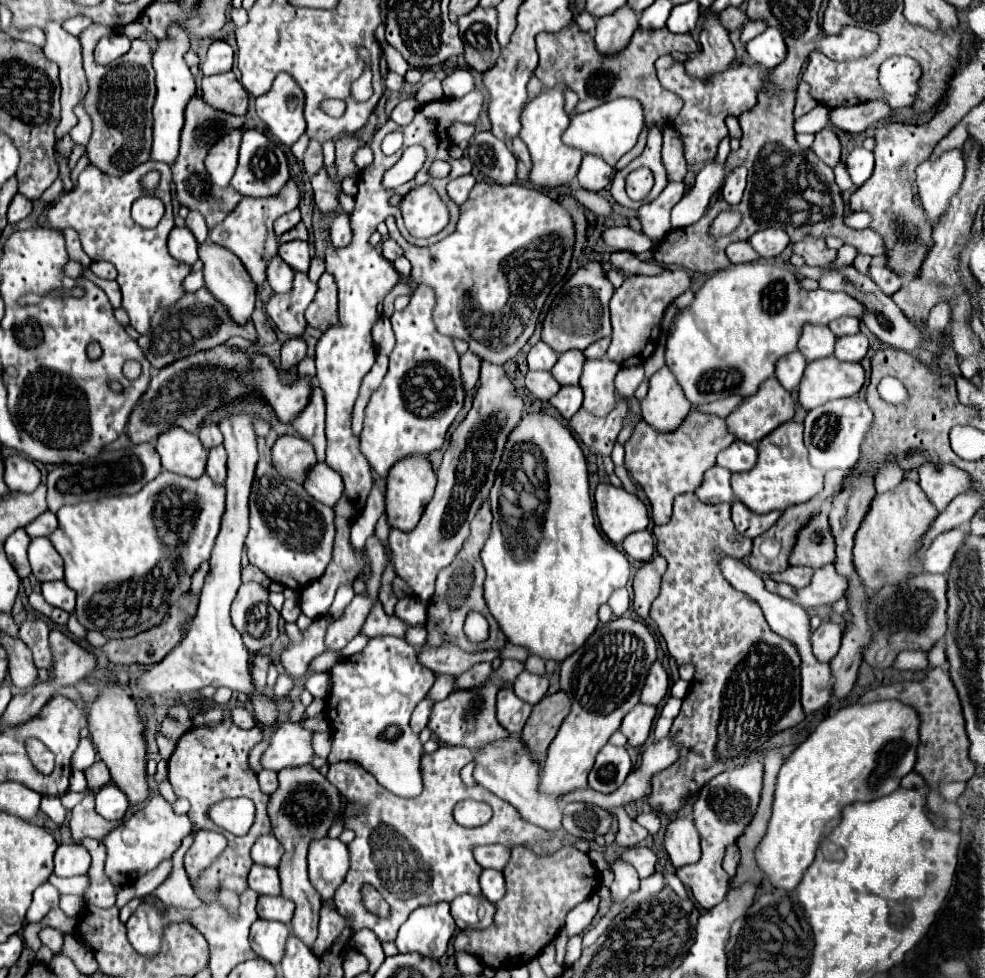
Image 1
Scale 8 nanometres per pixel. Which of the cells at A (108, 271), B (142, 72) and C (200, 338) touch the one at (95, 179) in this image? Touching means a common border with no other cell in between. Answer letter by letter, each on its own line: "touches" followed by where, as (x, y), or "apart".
A: touches (111, 263)
B: touches (117, 175)
C: touches (157, 310)

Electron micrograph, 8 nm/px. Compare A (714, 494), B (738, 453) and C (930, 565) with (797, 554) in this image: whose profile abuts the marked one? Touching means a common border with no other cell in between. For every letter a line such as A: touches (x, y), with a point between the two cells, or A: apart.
A: apart
B: apart
C: apart

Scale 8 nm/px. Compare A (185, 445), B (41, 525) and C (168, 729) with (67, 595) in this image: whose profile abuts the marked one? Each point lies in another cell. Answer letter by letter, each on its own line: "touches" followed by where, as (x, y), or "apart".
A: apart
B: apart
C: apart

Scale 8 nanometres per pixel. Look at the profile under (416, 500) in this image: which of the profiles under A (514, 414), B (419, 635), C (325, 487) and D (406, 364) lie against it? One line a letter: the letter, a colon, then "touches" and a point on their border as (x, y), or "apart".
A: touches (424, 509)
B: apart
C: apart
D: touches (402, 459)

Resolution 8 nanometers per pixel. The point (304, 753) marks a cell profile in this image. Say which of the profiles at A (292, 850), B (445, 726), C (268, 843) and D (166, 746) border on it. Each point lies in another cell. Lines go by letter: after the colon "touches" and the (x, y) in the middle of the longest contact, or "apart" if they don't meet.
A: touches (294, 766)
B: apart
C: apart
D: apart

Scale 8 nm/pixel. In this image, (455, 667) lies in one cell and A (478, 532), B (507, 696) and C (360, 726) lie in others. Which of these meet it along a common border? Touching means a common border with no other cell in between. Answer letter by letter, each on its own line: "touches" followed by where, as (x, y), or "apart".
A: touches (460, 648)
B: apart
C: touches (424, 665)

